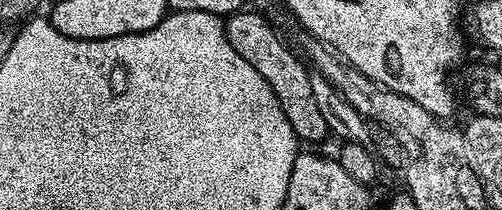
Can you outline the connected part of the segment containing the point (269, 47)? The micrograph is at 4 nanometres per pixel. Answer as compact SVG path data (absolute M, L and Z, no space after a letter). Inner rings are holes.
M238 19L223 20L222 26L226 32L228 43L240 51L256 71L272 87L288 123L292 123L292 131L298 136L299 142L322 141L328 137L330 128L324 123L324 115L320 115L320 107L316 107L316 98L312 96L311 70L302 66L302 61L274 34L273 29L262 21L234 21Z

